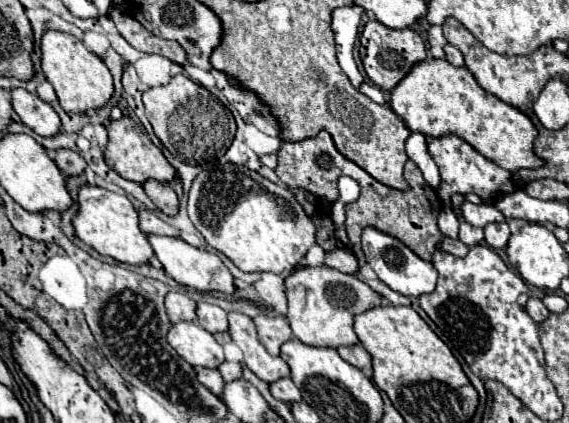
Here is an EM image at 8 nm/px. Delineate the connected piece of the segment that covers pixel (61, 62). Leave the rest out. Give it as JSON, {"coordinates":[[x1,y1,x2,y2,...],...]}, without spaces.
{"coordinates":[[45,31,41,41,41,67,47,81,55,87,61,107,69,113,85,113,87,109,105,107,113,95,113,77,107,65,93,55,83,41,69,33]]}

